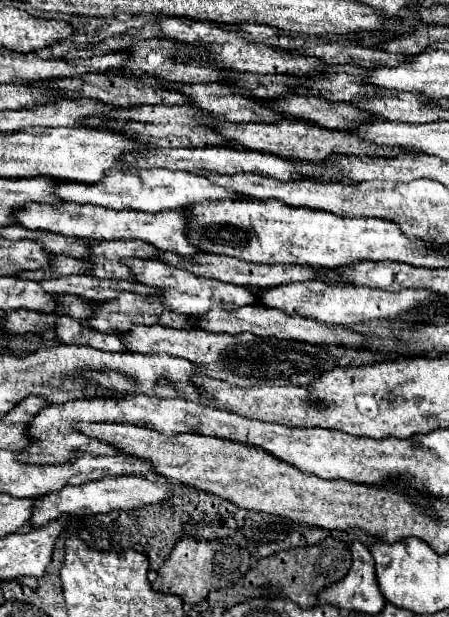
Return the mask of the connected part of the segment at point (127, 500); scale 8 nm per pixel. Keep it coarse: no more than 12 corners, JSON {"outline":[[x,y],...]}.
{"outline":[[141,477],[67,485],[35,497],[29,525],[137,509],[169,497]]}

